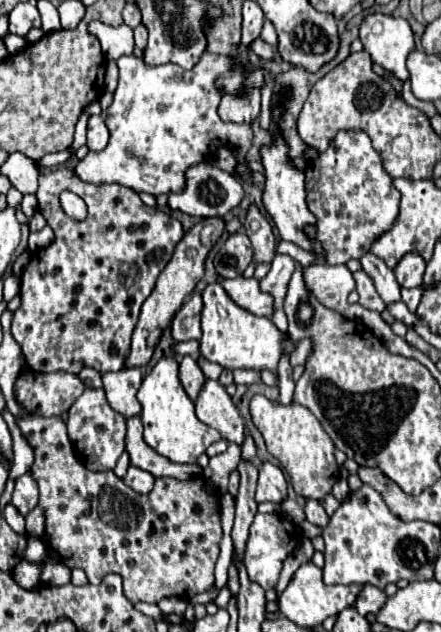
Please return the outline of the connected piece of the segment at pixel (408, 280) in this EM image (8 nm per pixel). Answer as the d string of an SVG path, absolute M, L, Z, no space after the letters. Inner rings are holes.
M405 254L395 268L395 278L403 288L417 288L423 282L425 262L417 254Z

